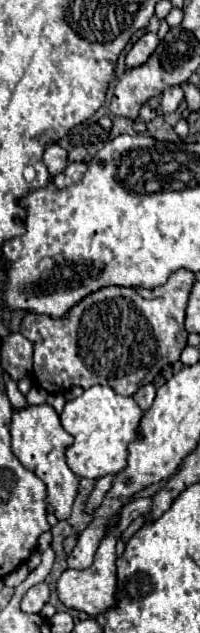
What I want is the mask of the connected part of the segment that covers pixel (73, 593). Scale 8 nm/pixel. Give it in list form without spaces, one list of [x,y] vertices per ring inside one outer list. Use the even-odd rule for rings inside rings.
[[[140,498],[140,500],[132,500],[128,506],[124,506],[120,522],[110,526],[106,536],[102,538],[94,564],[85,570],[72,570],[68,568],[60,580],[58,580],[58,598],[62,600],[62,604],[66,608],[74,608],[74,610],[82,610],[88,616],[98,616],[100,612],[106,612],[108,608],[112,608],[112,604],[116,604],[116,544],[118,538],[122,536],[122,532],[128,528],[128,524],[138,518],[140,514],[150,510],[150,498]]]

